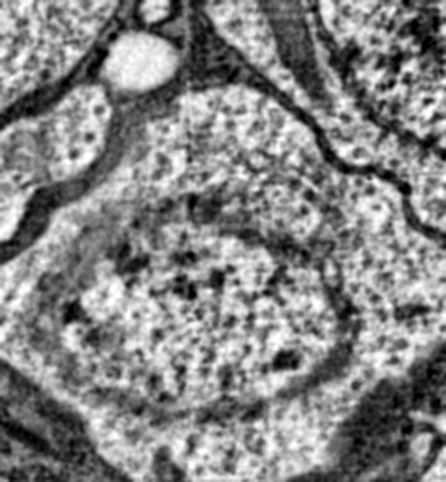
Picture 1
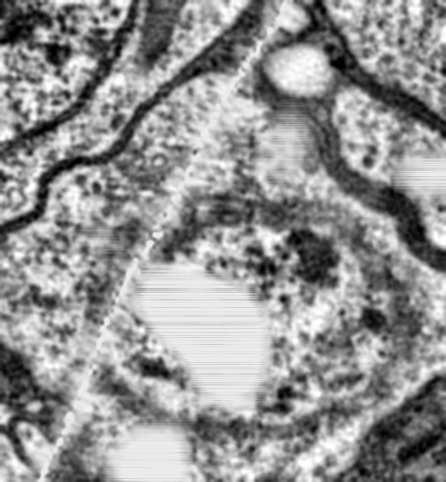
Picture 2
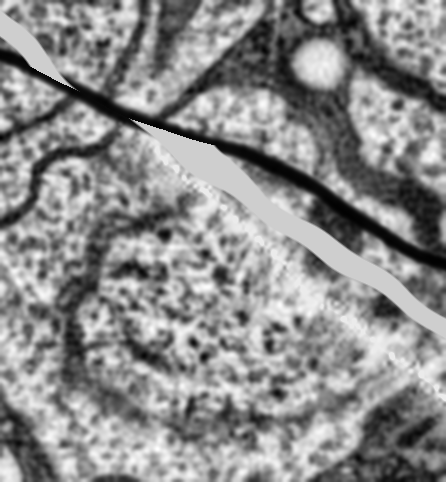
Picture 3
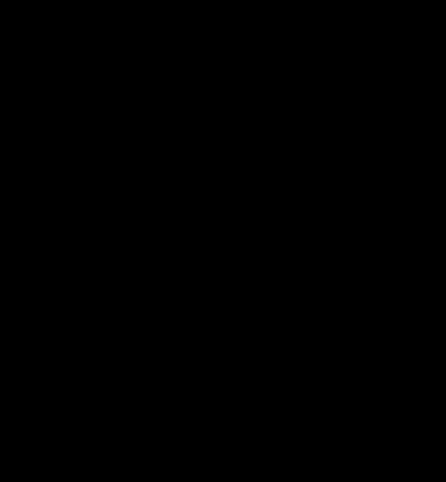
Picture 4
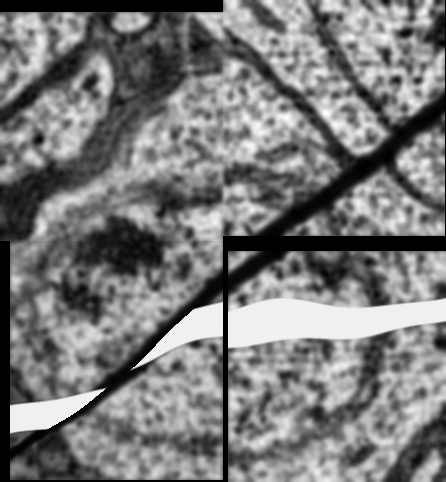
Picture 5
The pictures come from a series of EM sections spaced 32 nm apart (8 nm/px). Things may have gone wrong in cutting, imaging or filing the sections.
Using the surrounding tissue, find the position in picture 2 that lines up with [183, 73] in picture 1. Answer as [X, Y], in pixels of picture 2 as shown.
[255, 81]

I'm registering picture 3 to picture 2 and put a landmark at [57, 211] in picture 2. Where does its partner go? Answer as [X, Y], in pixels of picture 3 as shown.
[49, 205]

